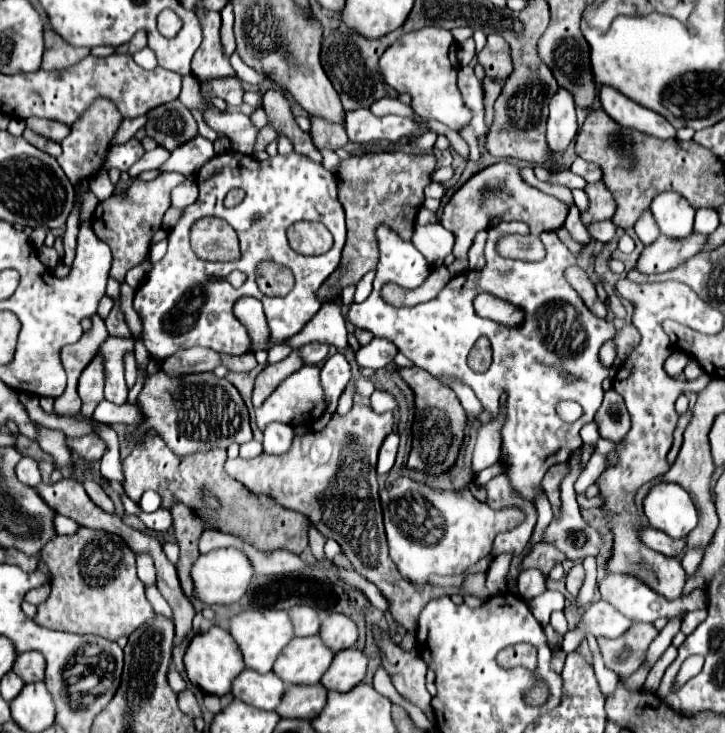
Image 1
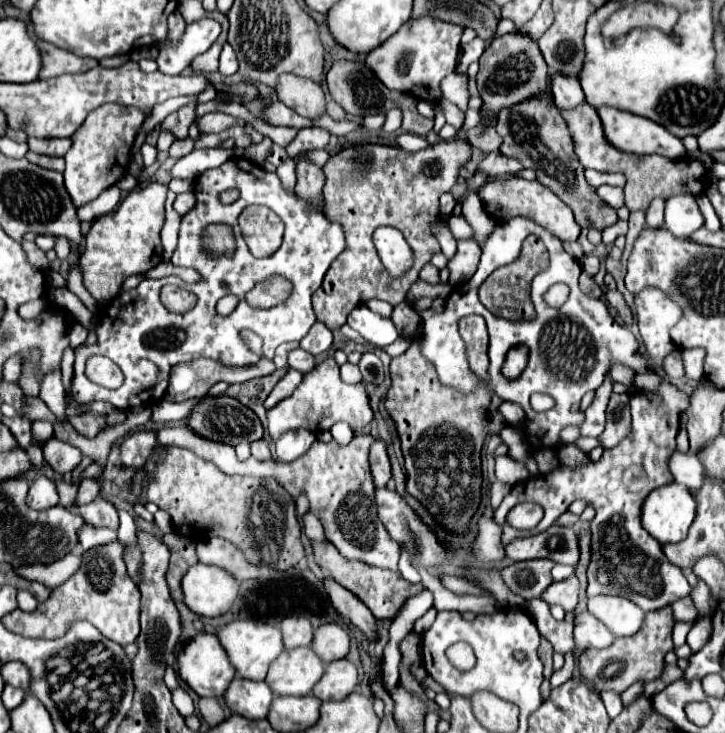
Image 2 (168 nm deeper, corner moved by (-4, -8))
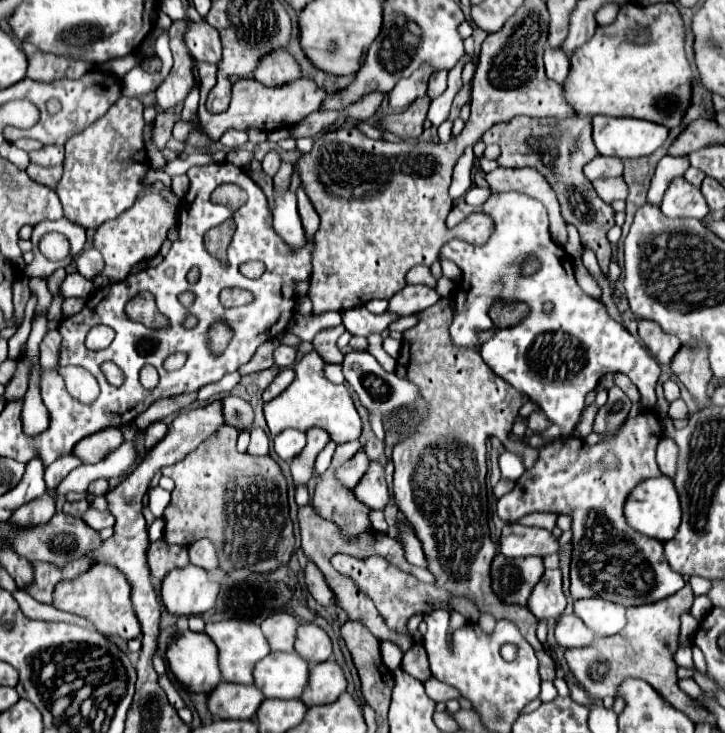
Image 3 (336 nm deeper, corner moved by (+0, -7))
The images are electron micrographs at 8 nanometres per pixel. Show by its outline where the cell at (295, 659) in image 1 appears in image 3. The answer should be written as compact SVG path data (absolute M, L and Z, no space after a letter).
M275 651L255 665L253 677L265 697L299 699L309 681L309 663L295 651Z

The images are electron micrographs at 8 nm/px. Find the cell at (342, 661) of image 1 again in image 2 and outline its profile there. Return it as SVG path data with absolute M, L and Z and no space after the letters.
M335 660L325 666L323 678L313 688L319 700L343 700L357 686L357 668L349 660Z

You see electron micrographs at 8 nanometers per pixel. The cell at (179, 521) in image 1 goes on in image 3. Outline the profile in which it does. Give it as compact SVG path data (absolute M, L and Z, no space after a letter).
M163 539L153 541L149 551L147 551L147 561L149 561L149 569L151 569L151 577L153 577L153 585L159 591L163 577L177 567L187 567L189 565L189 555L187 555L187 547L181 545L171 545Z

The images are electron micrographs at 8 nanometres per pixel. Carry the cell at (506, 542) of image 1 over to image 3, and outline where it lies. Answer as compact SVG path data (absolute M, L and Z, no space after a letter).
M643 409L637 413L637 417L627 419L613 439L601 441L593 447L589 447L579 437L559 439L551 445L541 447L535 467L527 469L517 479L515 489L497 501L495 513L505 523L515 523L521 517L535 513L535 511L551 511L557 515L563 513L563 515L573 517L573 561L571 561L571 597L573 599L601 597L601 599L631 607L631 605L645 605L645 603L661 601L677 593L685 585L683 577L669 567L663 555L663 543L631 529L623 515L627 495L641 481L661 475L655 463L655 449L661 437L663 437L661 419L651 409Z

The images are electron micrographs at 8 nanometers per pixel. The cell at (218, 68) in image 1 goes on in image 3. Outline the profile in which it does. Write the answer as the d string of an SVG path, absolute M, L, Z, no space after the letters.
M205 19L187 23L185 43L195 61L205 61L205 63L213 63L213 65L217 65L221 61L219 31L215 27L211 27Z

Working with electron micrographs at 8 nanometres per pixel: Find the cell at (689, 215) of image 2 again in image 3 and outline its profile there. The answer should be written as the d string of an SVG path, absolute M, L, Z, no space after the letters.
M683 177L673 179L669 189L665 191L665 199L661 203L661 211L669 219L699 219L703 221L709 215L709 207L697 187L687 183Z

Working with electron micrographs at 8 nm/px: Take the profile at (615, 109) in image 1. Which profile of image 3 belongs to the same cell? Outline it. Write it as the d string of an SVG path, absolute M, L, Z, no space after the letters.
M595 115L593 141L599 155L605 157L645 157L667 141L667 127L643 119Z

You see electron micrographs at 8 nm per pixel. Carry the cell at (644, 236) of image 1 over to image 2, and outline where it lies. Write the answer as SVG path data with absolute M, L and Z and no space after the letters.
M655 198L647 208L647 226L651 228L663 226L663 210L665 210L665 198Z

